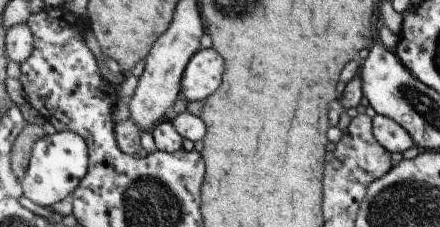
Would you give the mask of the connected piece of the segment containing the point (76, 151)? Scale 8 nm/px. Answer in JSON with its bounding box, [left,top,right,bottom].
[20,131,87,208]

